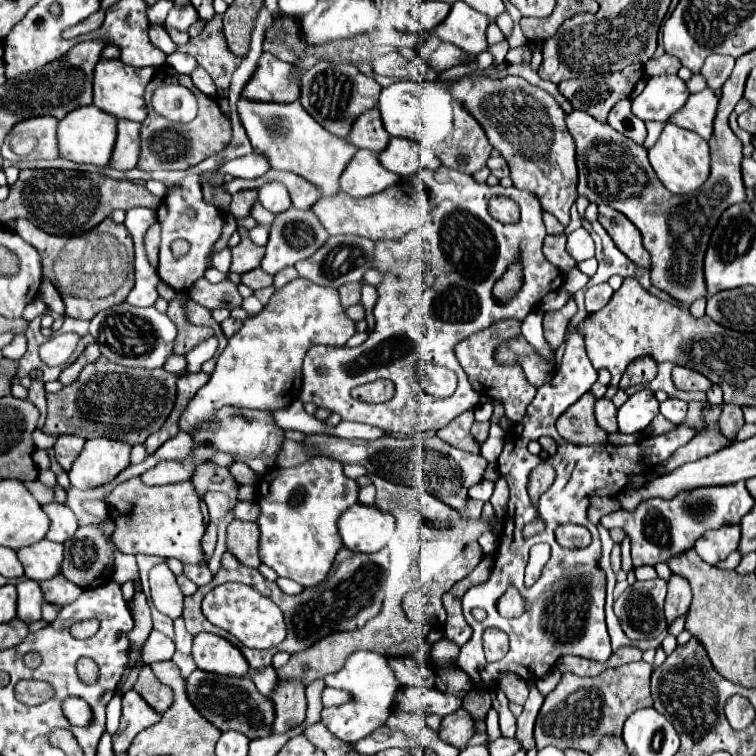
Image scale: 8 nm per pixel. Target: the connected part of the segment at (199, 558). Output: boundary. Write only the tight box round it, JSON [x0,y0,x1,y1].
[105,477,207,565]

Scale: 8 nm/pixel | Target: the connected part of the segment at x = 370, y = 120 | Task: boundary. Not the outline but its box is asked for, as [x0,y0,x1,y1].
[349,109,389,153]

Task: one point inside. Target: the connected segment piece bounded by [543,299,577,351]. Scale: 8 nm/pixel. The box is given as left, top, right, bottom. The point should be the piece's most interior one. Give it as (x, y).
(555, 324)

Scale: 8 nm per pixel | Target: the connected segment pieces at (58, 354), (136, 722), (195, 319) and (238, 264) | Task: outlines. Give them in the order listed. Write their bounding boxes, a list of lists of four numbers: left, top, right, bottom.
[[39,333,81,365],[113,691,161,752],[185,301,228,355],[231,229,265,275]]

